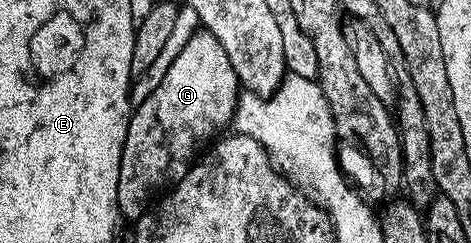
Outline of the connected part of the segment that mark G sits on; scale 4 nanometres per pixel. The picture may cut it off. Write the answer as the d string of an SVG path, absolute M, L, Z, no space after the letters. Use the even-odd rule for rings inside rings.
M206 29L196 30L195 34L189 37L181 53L173 57L173 65L169 65L169 69L162 72L158 79L159 84L140 103L138 100L137 106L132 110L125 145L121 153L117 201L120 216L124 220L127 218L128 221L140 219L160 192L182 181L185 173L191 168L191 164L196 162L200 152L220 134L218 131L226 123L228 126L234 120L235 107L239 103L241 94L239 78L233 65L229 65L229 57L225 49L221 49L221 41L217 41L217 37L213 37Z

